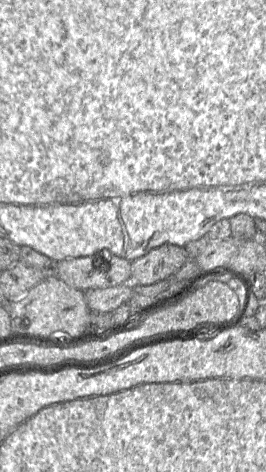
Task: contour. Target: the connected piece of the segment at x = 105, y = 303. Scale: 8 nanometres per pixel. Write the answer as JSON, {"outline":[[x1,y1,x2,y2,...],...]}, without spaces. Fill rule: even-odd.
{"outline":[[124,283,106,288,93,288,84,291,86,302,91,312,112,312,114,309,128,303,133,290,132,283]]}

